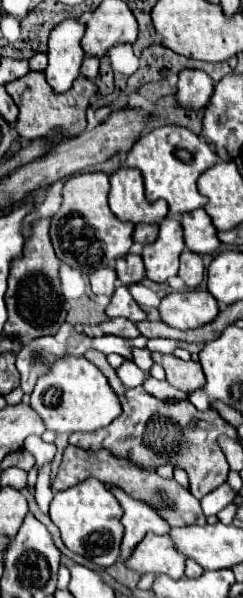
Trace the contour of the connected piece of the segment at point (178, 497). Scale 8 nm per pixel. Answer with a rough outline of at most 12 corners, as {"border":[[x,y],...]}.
{"border":[[68,445],[52,491],[88,477],[154,507],[170,527],[206,525],[174,479],[110,451]]}

